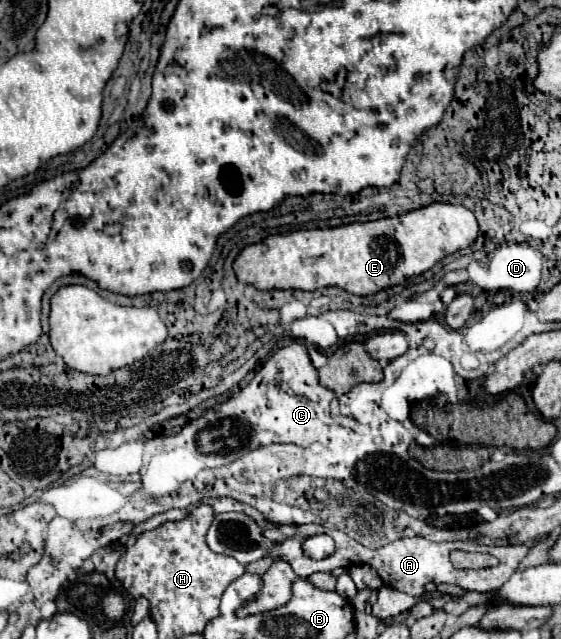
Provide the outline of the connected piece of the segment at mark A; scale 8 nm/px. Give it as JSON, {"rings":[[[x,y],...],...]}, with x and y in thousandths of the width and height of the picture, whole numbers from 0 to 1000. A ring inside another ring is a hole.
{"rings":[[[533,822],[529,825],[529,834],[522,834],[515,844],[508,844],[504,850],[490,850],[490,859],[487,865],[480,865],[476,872],[440,884],[440,897],[462,897],[469,900],[476,894],[476,887],[490,878],[490,875],[508,875],[519,881],[522,894],[537,903],[547,903],[554,897],[565,897],[565,894],[594,894],[601,887],[622,887],[622,884],[658,884],[665,887],[676,903],[683,906],[686,915],[708,922],[708,925],[718,925],[718,928],[729,928],[729,931],[750,931],[750,922],[772,909],[775,915],[783,912],[807,912],[807,915],[822,915],[825,922],[832,925],[875,925],[875,922],[886,922],[889,915],[897,915],[922,890],[925,878],[939,869],[943,856],[932,850],[932,853],[854,853],[854,850],[822,850],[822,847],[790,847],[790,850],[772,850],[772,847],[761,847],[754,840],[718,840],[718,844],[708,844],[686,856],[676,856],[676,859],[654,859],[647,856],[643,850],[636,850],[633,844],[626,844],[622,837],[615,837],[611,831],[604,828],[583,828],[576,822]],[[569,834],[579,834],[579,837],[590,837],[594,847],[597,847],[597,865],[586,869],[583,875],[554,875],[547,869],[540,869],[537,862],[537,850],[540,844],[554,840],[554,837],[569,837]],[[811,859],[822,859],[822,862],[854,862],[854,865],[872,865],[872,869],[882,869],[889,875],[889,887],[879,887],[879,890],[811,890],[800,878],[800,865],[811,862]]]}

